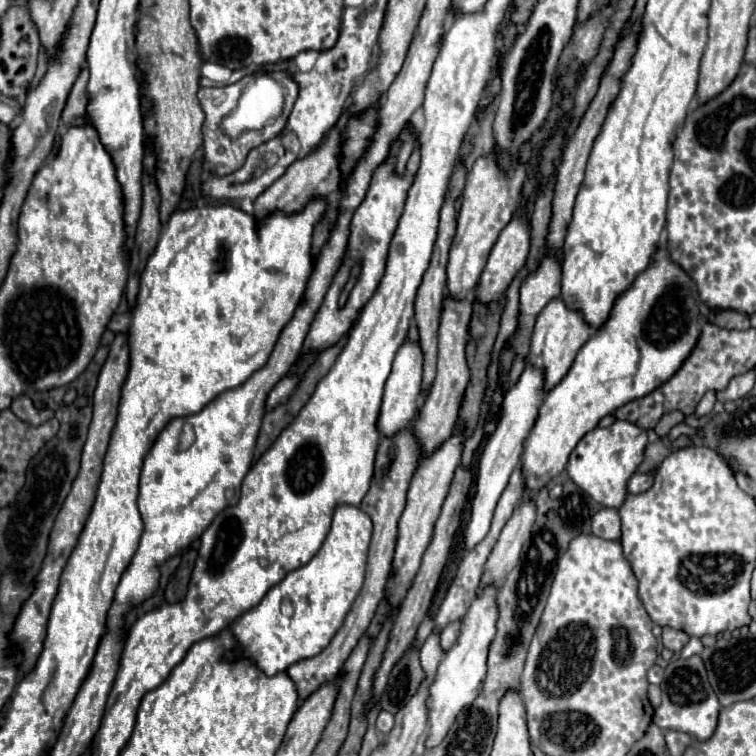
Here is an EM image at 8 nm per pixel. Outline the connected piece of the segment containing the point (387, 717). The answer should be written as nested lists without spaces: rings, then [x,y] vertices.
[[[381,710],[379,712],[379,716],[377,716],[377,730],[379,732],[383,732],[383,734],[387,734],[387,732],[391,732],[391,728],[393,728],[393,714],[389,714],[387,710]]]

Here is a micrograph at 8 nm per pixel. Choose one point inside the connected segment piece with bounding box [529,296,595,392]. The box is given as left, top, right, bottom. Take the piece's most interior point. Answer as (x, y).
(559, 332)

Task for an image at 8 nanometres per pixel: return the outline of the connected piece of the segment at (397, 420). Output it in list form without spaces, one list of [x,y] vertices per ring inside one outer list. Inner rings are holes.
[[[403,342],[401,348],[395,354],[393,360],[393,370],[385,382],[385,390],[383,390],[383,400],[381,400],[381,408],[379,408],[379,416],[377,416],[377,430],[383,436],[395,436],[397,432],[405,430],[417,410],[419,410],[419,392],[421,392],[421,378],[423,378],[423,350],[419,346],[419,342]]]

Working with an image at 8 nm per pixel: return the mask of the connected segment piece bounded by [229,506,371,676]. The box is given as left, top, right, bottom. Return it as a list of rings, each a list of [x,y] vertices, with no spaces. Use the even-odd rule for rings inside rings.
[[[339,506],[319,552],[305,566],[289,572],[275,584],[255,608],[231,622],[229,628],[241,644],[243,654],[239,648],[229,652],[229,658],[251,658],[267,676],[273,676],[299,660],[317,656],[341,628],[341,622],[363,586],[369,540],[369,516],[359,506]]]

